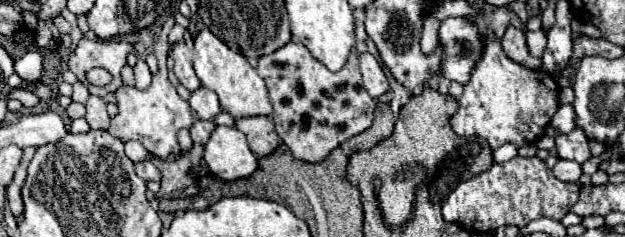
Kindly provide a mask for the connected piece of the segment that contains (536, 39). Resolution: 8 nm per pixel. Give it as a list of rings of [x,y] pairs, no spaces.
[[[527,30],[527,46],[529,46],[531,56],[539,56],[541,58],[541,54],[545,50],[545,44],[547,44],[547,38],[545,38],[543,30],[537,30],[537,32],[529,32]]]

